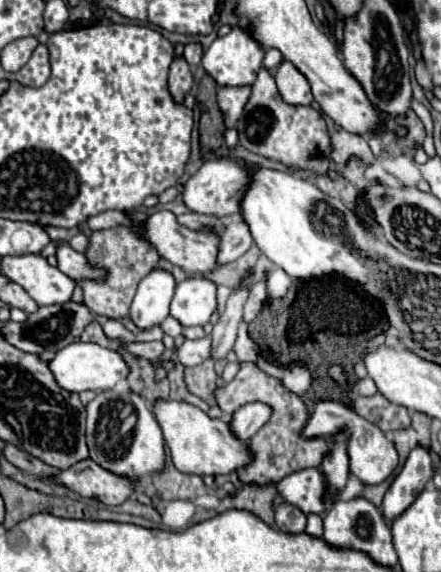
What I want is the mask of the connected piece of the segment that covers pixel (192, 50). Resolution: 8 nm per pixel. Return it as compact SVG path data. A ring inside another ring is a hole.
M190 42L190 44L184 46L184 58L186 58L190 64L200 62L202 54L204 54L204 50L202 50L202 44L198 44L198 42Z

